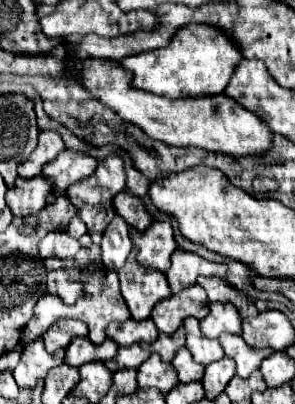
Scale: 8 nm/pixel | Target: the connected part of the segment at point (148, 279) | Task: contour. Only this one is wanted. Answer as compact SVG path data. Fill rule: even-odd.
M133 252L127 258L125 266L119 270L119 280L121 294L129 306L131 318L137 322L147 320L153 306L171 296L165 274L157 270L141 270Z

